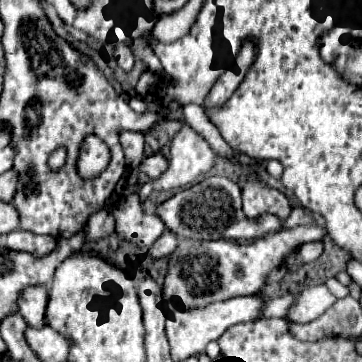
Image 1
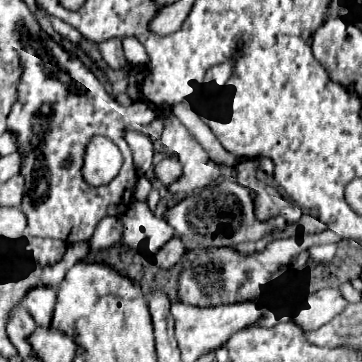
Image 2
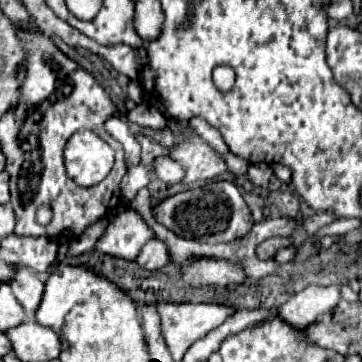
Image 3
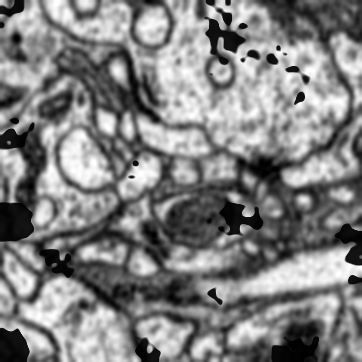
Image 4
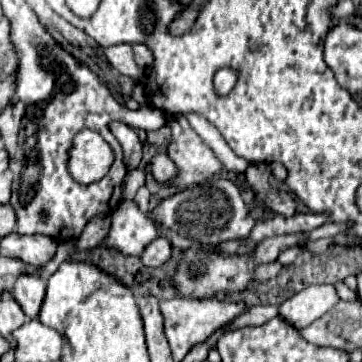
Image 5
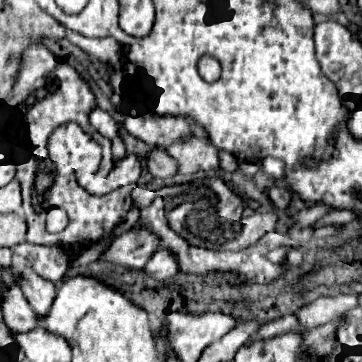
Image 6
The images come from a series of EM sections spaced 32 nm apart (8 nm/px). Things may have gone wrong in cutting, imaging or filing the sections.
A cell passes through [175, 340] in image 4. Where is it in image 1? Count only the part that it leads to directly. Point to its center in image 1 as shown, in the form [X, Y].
[188, 332]

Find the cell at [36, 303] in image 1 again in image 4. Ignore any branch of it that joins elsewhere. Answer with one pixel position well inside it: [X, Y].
[25, 284]

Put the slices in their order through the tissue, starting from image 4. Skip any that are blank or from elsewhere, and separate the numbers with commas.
4, 6, 3, 5, 2, 1

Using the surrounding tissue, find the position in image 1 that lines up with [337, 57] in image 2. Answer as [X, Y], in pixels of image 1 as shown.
[347, 61]

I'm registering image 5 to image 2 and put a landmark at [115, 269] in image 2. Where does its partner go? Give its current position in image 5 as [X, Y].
[105, 265]

